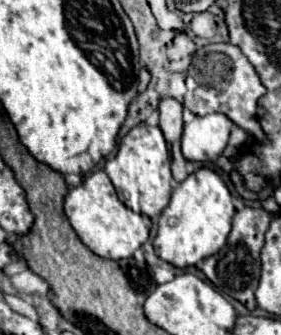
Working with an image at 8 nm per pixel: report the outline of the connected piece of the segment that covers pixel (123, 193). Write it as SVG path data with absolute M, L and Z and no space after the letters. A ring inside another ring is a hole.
M143 122L135 128L131 128L119 142L117 154L111 160L107 160L105 172L111 178L119 200L133 212L141 210L145 216L153 218L153 216L159 216L161 210L169 204L169 196L171 196L171 188L173 188L171 154L169 154L167 142L163 138L163 132L159 126L147 126Z

